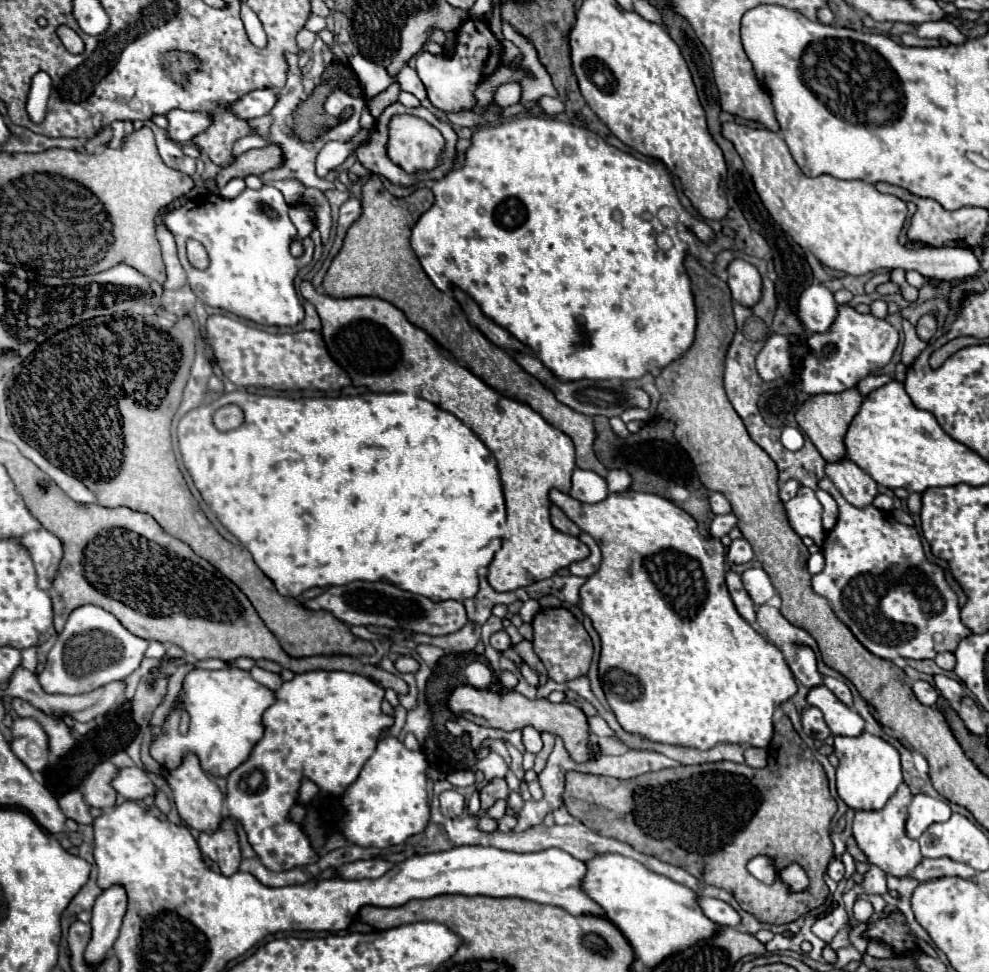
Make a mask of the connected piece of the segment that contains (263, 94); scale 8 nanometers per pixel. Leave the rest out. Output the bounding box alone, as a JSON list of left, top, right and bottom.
[231,88,277,120]

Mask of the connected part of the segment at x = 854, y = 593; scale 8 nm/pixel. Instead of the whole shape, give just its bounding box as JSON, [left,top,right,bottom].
[813,478,971,660]

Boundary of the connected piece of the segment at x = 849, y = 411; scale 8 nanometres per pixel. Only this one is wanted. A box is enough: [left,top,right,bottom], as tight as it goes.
[795,388,863,462]

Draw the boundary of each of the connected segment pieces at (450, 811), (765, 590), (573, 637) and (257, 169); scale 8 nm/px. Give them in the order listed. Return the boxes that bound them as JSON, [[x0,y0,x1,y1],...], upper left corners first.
[[439,790,465,818],[741,568,775,606],[533,608,593,682],[217,144,283,186]]

